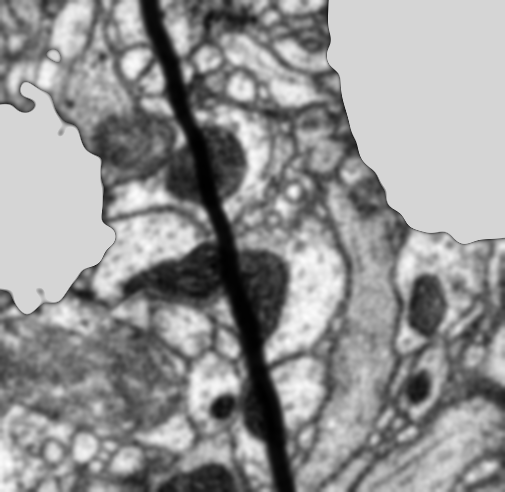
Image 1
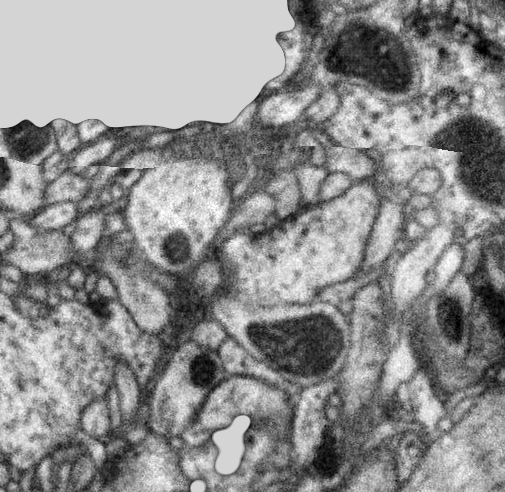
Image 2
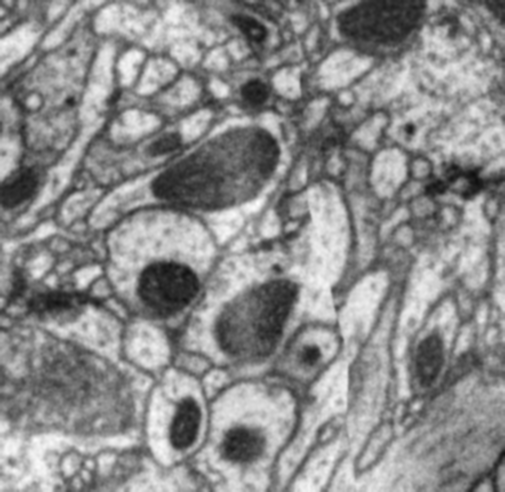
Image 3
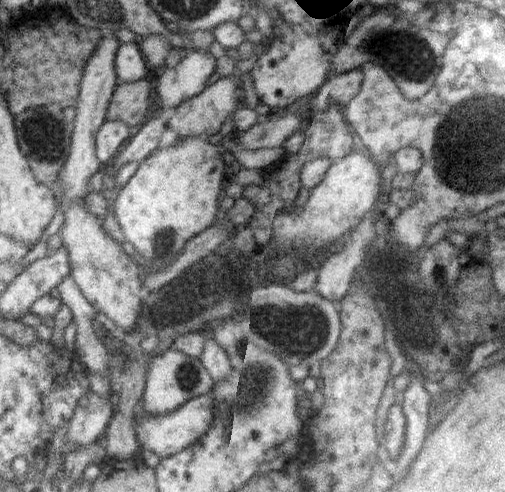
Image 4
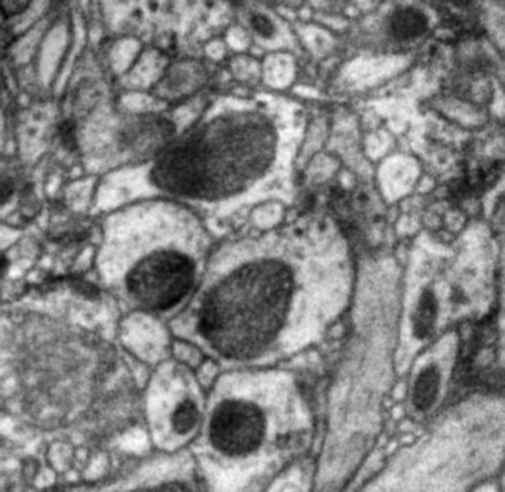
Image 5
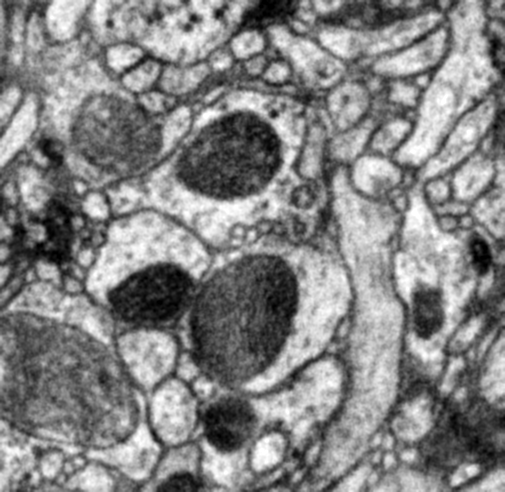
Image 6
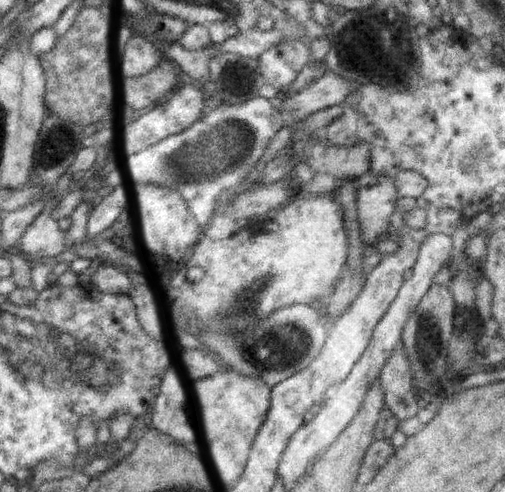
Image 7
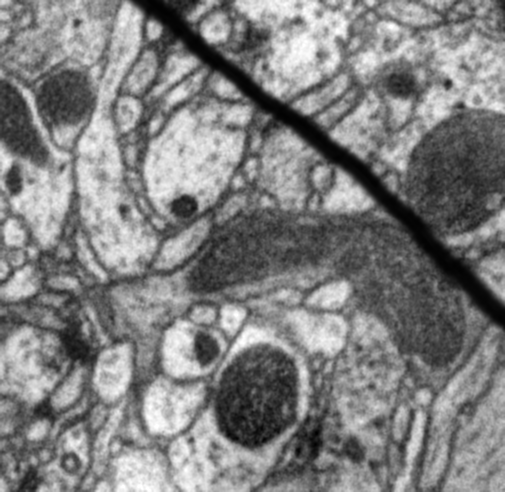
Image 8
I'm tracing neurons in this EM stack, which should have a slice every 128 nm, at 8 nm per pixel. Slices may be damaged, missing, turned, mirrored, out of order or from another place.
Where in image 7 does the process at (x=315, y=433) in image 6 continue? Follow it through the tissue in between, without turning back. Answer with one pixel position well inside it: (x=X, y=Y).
(x=217, y=418)

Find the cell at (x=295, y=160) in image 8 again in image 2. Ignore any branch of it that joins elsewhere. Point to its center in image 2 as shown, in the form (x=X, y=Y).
(x=342, y=157)

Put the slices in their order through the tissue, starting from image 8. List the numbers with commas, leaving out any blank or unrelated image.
8, 4, 2, 7, 3, 5, 1, 6

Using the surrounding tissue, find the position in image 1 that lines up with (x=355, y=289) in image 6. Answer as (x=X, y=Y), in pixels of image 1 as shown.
(x=351, y=282)

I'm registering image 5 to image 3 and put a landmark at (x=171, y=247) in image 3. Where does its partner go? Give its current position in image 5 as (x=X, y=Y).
(x=168, y=232)

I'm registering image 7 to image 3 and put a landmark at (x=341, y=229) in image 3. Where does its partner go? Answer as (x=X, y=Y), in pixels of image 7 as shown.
(x=335, y=246)

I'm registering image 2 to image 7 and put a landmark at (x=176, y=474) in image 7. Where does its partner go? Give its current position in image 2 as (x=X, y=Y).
(x=175, y=478)

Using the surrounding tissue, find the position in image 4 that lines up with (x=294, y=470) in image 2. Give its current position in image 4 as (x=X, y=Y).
(x=282, y=454)

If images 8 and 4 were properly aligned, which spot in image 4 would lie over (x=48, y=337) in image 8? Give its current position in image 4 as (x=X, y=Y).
(x=35, y=362)

